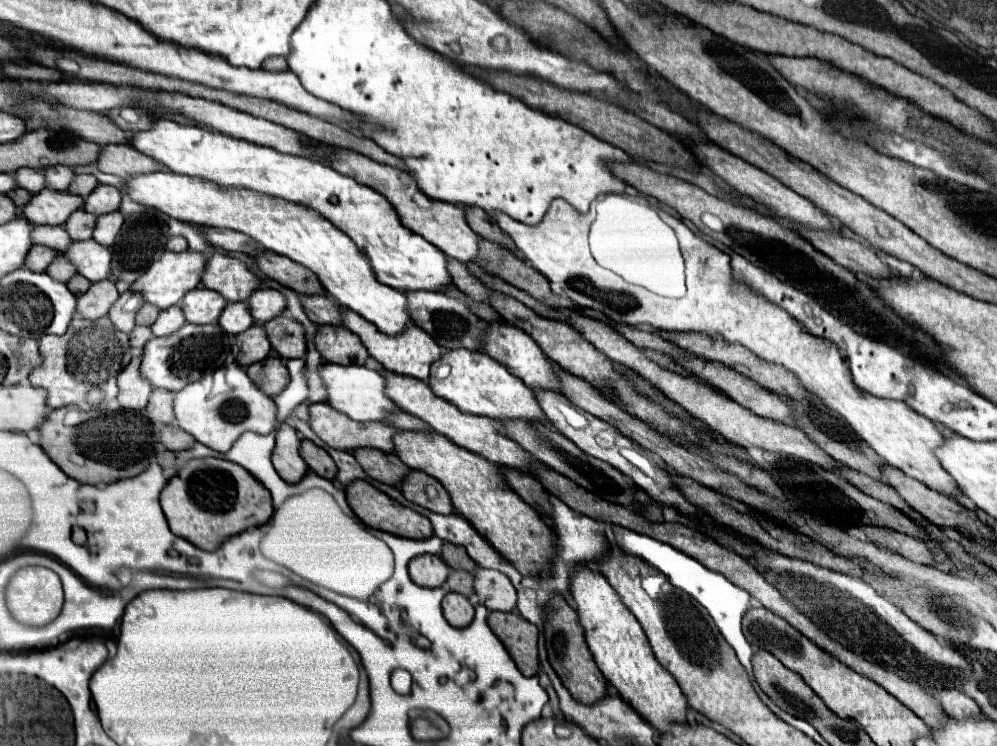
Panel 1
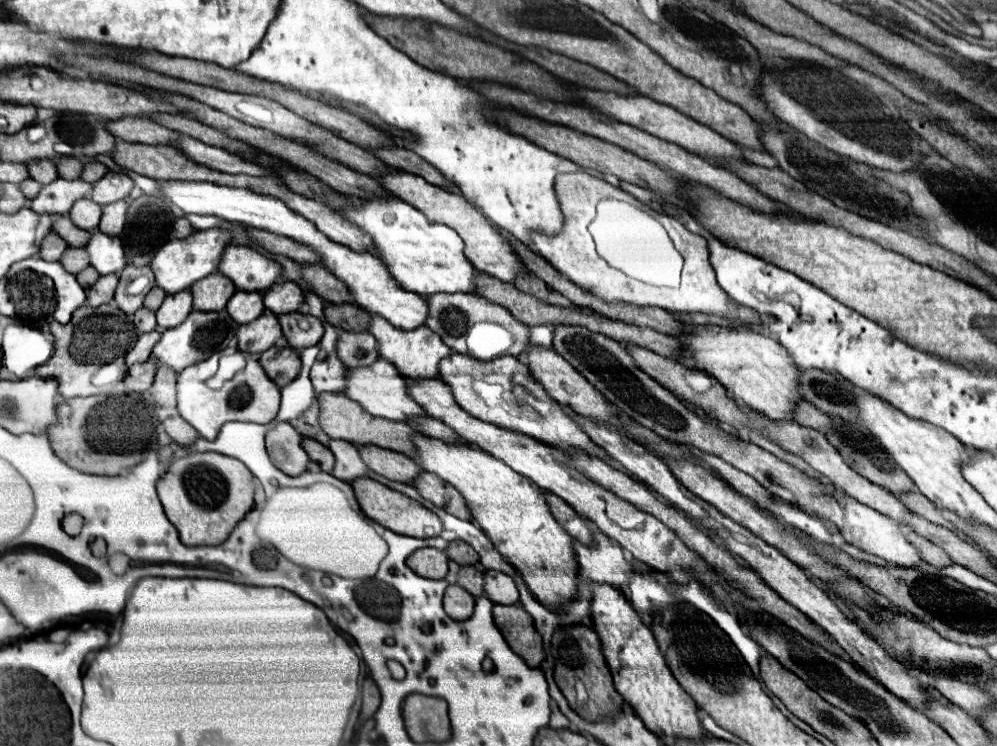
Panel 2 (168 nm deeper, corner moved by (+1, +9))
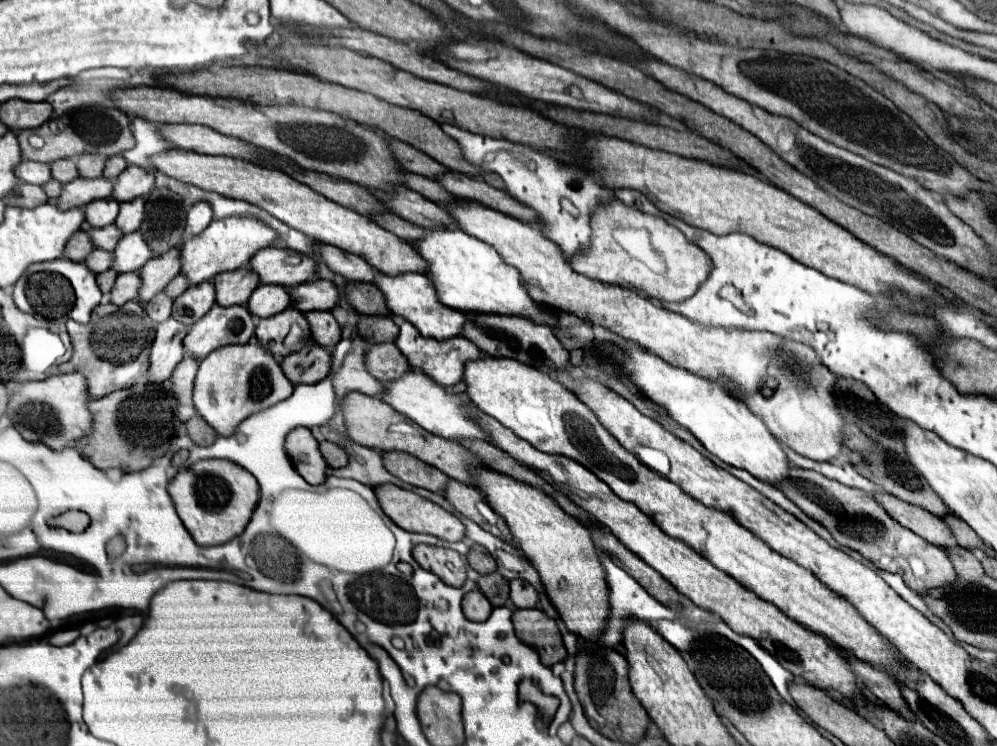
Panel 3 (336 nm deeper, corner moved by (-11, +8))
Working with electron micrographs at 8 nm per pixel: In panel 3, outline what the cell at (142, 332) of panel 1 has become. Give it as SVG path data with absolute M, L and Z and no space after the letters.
M158 292L158 294L146 304L146 312L148 312L148 316L150 316L156 324L160 324L160 322L164 322L164 320L170 318L172 302L174 302L174 300L172 300L170 296L166 296L164 292Z

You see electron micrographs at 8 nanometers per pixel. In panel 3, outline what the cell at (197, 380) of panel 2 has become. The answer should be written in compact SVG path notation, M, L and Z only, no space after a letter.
M232 344L228 348L218 348L200 362L194 384L194 406L220 436L230 436L244 418L286 400L292 392L292 382L284 376L270 352L260 344Z

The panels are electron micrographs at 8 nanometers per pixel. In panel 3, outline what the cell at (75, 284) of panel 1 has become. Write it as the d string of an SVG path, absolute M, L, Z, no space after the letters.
M114 270L100 272L100 274L96 276L96 280L98 280L98 284L100 284L100 290L102 290L102 292L110 292L110 290L112 290L112 286L114 286L114 280L116 280L116 272L114 272Z

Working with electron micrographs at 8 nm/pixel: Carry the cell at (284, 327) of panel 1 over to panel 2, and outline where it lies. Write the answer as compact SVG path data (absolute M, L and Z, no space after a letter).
M286 313L278 317L282 333L292 349L304 349L312 347L320 341L324 327L320 319L312 315L302 315L302 313Z

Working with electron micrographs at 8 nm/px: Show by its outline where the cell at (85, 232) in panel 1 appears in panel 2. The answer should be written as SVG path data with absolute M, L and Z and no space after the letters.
M80 199L72 205L68 217L72 219L72 223L84 231L94 231L100 223L100 215L102 215L102 207L92 203L90 199Z

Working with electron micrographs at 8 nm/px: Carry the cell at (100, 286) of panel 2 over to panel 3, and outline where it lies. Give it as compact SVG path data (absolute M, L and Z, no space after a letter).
M126 272L126 274L118 274L116 284L112 288L112 304L122 306L130 300L138 300L138 290L142 286L142 278L138 272Z

